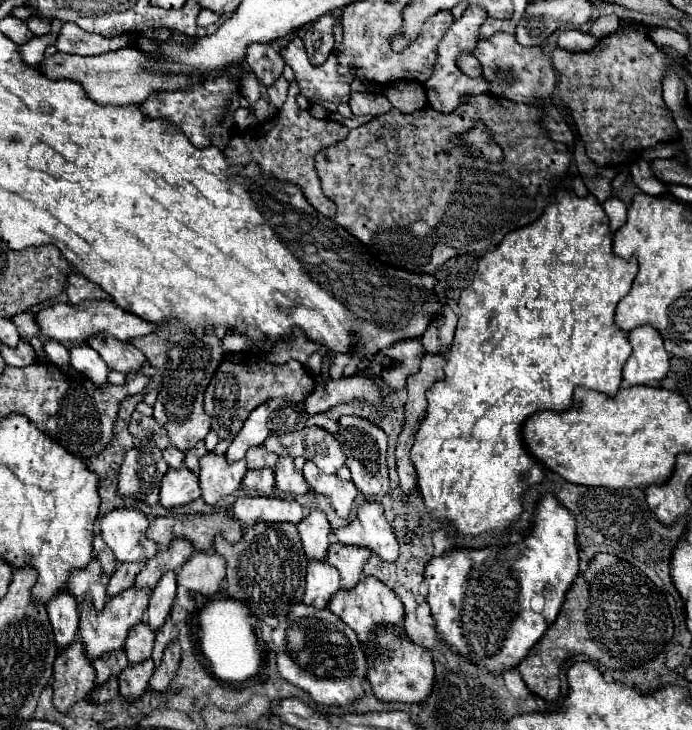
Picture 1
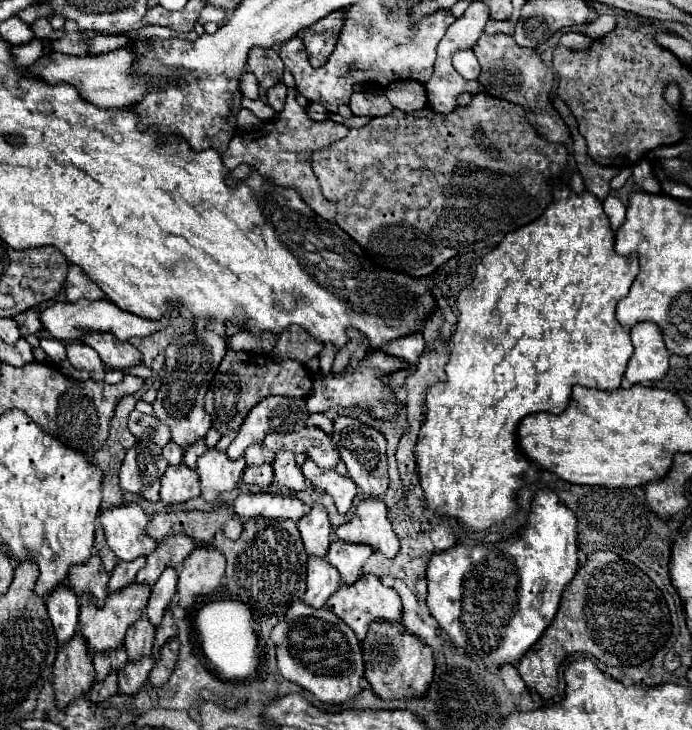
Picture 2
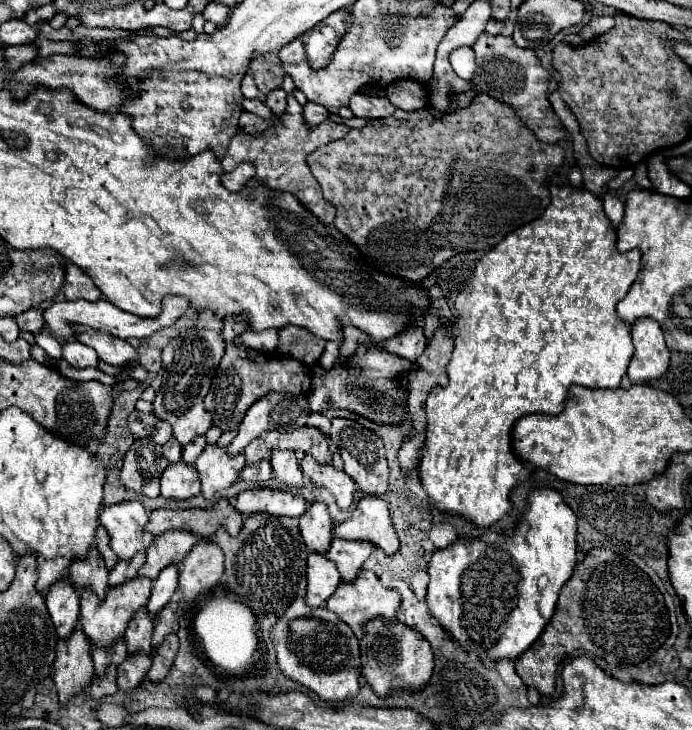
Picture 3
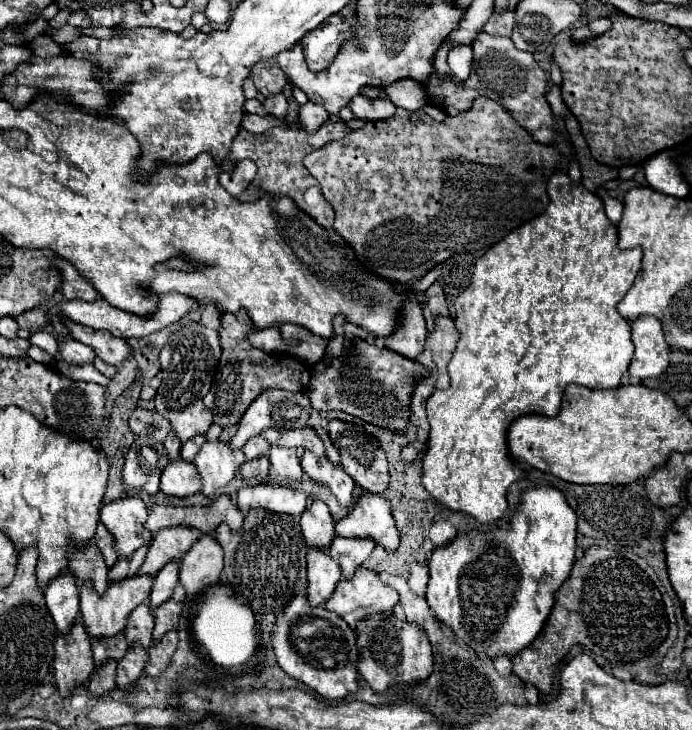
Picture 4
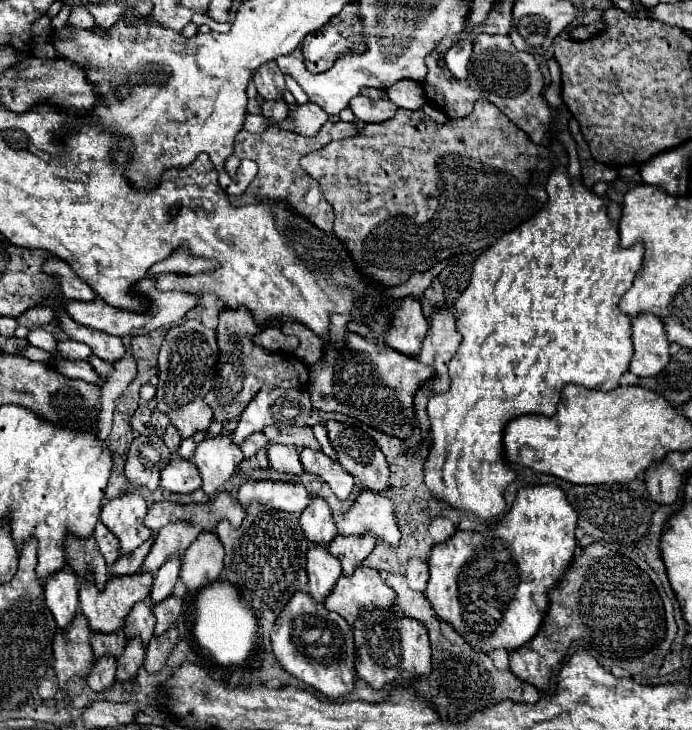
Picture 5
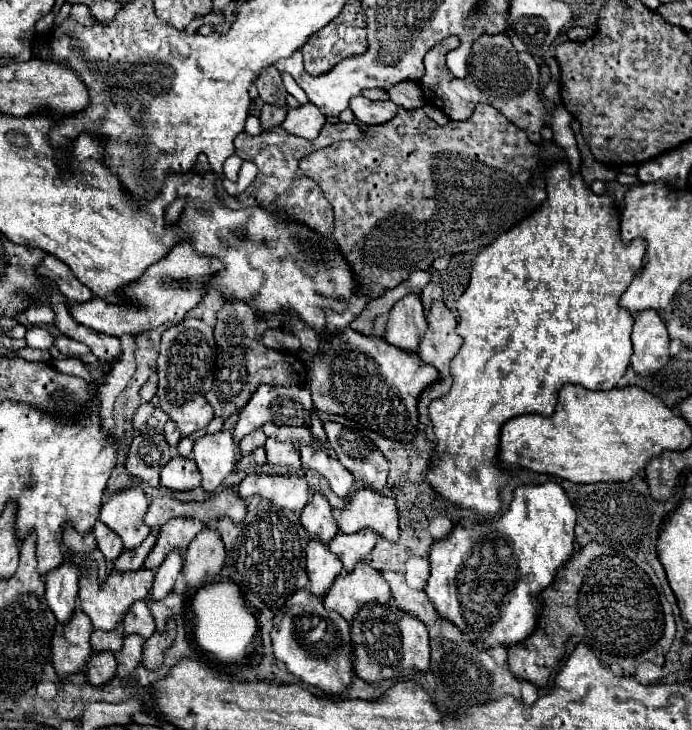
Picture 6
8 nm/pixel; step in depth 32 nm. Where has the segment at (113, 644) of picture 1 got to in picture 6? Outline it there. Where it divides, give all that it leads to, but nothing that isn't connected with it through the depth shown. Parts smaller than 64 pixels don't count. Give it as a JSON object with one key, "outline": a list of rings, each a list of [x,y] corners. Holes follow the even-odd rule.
{"outline":[[[94,564],[88,566],[88,572],[86,574],[88,576],[84,576],[84,580],[80,580],[80,592],[78,592],[80,608],[90,618],[92,628],[98,628],[98,630],[104,630],[104,632],[114,630],[122,622],[122,618],[126,616],[128,608],[134,602],[144,600],[150,594],[152,580],[154,580],[154,572],[152,570],[138,570],[138,572],[126,572],[126,574],[112,572],[106,578],[106,582],[100,586],[98,580],[96,580],[96,568],[94,568]]]}

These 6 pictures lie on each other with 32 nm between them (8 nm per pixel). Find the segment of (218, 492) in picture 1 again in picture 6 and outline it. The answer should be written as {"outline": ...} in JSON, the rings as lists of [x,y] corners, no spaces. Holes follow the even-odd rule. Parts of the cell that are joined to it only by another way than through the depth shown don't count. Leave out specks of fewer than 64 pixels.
{"outline":[[[230,430],[206,434],[194,444],[194,462],[202,474],[202,488],[216,492],[228,474],[232,474],[236,462],[242,458],[238,444],[232,440]]]}

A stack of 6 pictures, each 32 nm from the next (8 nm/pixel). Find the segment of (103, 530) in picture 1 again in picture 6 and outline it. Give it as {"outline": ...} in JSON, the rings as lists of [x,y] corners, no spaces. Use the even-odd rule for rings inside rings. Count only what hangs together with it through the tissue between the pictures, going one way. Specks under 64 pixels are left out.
{"outline":[[[128,488],[124,492],[116,492],[114,496],[106,496],[100,520],[122,538],[124,550],[138,548],[150,534],[150,528],[144,524],[146,510],[148,500],[142,488]]]}

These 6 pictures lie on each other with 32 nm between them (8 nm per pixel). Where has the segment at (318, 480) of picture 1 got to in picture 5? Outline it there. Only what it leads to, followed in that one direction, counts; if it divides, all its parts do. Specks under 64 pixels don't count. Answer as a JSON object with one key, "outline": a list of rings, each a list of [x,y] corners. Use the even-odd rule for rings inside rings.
{"outline":[[[310,448],[302,450],[300,460],[302,460],[304,472],[326,482],[332,488],[332,492],[338,496],[338,500],[344,502],[350,498],[350,492],[354,488],[354,478],[338,462],[330,460],[322,452],[312,452]]]}

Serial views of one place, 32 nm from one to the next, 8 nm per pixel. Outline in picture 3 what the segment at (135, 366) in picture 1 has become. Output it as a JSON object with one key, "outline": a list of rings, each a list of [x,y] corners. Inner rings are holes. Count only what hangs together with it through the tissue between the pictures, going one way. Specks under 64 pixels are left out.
{"outline":[[[78,328],[76,340],[94,348],[102,362],[116,366],[116,368],[126,368],[128,364],[136,362],[136,358],[138,358],[138,352],[132,344],[118,340],[116,336],[110,336],[106,332],[98,332],[92,328]]]}

